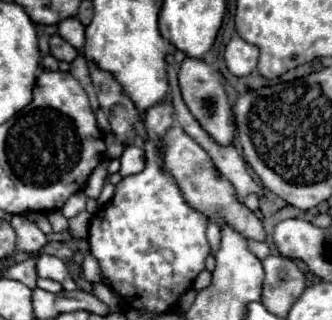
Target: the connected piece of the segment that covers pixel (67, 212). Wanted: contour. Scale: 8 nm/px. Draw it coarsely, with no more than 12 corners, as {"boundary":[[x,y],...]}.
{"boundary":[[84,192],[72,194],[62,206],[66,218],[76,216],[86,206]]}

